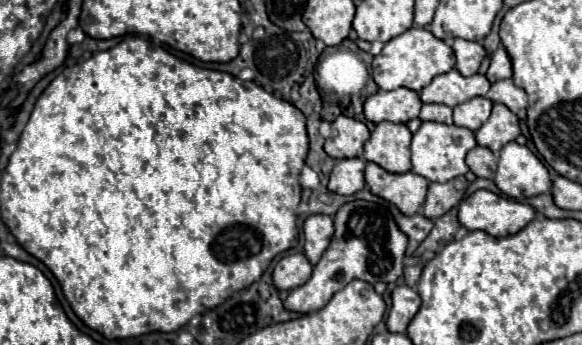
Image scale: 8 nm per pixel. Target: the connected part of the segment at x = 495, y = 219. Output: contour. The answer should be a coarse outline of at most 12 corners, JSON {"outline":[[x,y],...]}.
{"outline":[[479,189],[459,223],[509,237],[535,217],[527,203]]}

